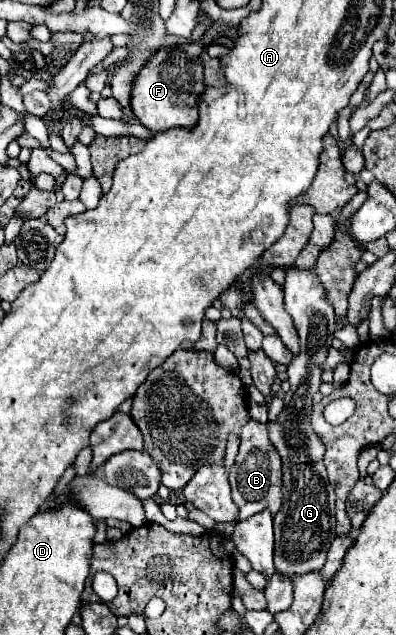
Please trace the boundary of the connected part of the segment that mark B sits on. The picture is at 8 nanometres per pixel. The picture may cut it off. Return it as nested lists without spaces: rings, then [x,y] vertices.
[[[249,420],[241,428],[239,454],[235,458],[235,464],[229,470],[233,500],[241,508],[239,520],[249,518],[249,516],[261,512],[263,508],[269,508],[273,514],[279,512],[281,498],[283,498],[281,476],[283,476],[283,472],[281,472],[281,456],[279,456],[277,448],[273,446],[273,442],[269,440],[269,428],[267,428],[267,424]]]

